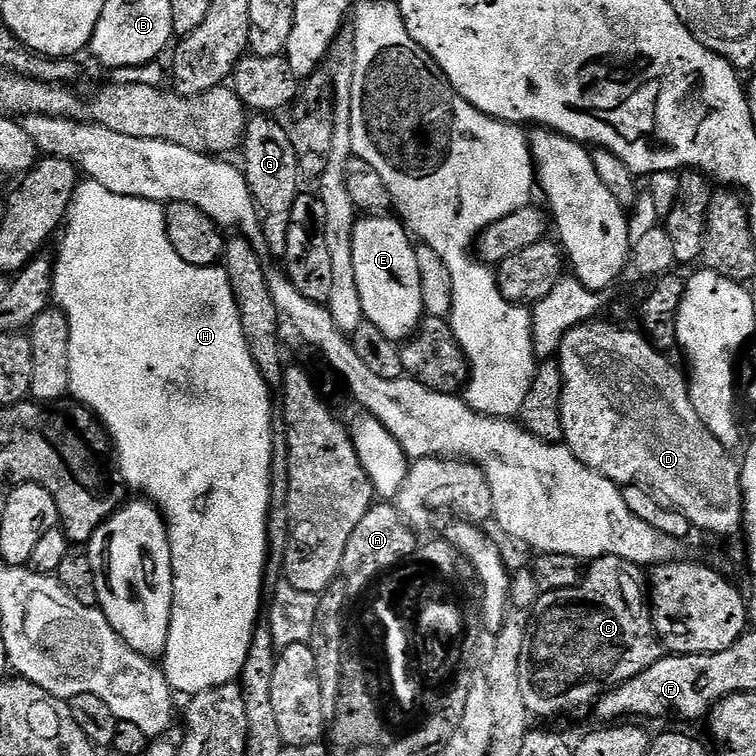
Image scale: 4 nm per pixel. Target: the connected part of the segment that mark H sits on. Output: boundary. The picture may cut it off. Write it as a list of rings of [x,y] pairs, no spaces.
[[[84,178],[76,186],[76,193],[72,199],[72,205],[68,207],[67,217],[62,225],[64,237],[60,240],[60,249],[54,255],[54,267],[52,269],[52,300],[55,307],[64,313],[70,326],[70,386],[68,391],[71,399],[81,400],[79,403],[83,407],[89,408],[96,415],[96,419],[104,425],[105,432],[110,437],[111,447],[114,449],[114,460],[118,465],[119,479],[123,480],[129,489],[137,488],[141,497],[147,498],[151,503],[157,505],[168,525],[168,541],[170,542],[170,554],[172,555],[172,585],[174,594],[172,595],[172,617],[170,618],[170,634],[166,642],[166,650],[162,657],[162,671],[164,677],[168,680],[168,686],[173,693],[188,692],[195,694],[197,692],[208,691],[212,687],[220,687],[223,684],[231,684],[239,677],[243,670],[243,664],[247,660],[248,651],[251,648],[252,636],[258,627],[256,619],[260,616],[260,599],[264,596],[266,590],[265,568],[268,564],[268,540],[267,540],[267,518],[269,508],[271,507],[271,452],[272,452],[272,418],[274,409],[272,409],[272,396],[269,384],[263,380],[254,358],[250,354],[250,346],[246,342],[246,334],[242,334],[242,322],[238,314],[238,306],[234,302],[234,294],[230,290],[230,278],[222,266],[213,266],[203,268],[202,266],[190,266],[190,262],[182,262],[170,246],[170,238],[166,234],[166,224],[164,222],[164,208],[157,201],[143,200],[142,198],[130,198],[122,194],[110,194],[106,186],[98,186],[98,182]]]

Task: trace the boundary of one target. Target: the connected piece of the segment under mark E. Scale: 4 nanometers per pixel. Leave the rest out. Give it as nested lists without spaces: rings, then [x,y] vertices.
[[[364,214],[352,231],[354,278],[362,294],[362,310],[367,323],[378,326],[386,338],[397,342],[409,339],[425,317],[422,281],[415,257],[417,245],[409,229],[395,215]]]

